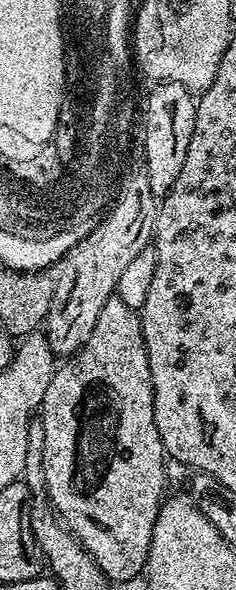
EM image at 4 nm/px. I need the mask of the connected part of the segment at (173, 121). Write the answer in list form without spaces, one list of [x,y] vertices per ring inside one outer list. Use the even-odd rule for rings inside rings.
[[[158,82],[149,94],[149,107],[145,110],[145,162],[150,176],[151,192],[164,196],[179,180],[183,160],[187,160],[187,144],[191,144],[191,132],[195,128],[197,104],[194,95],[183,84]]]

